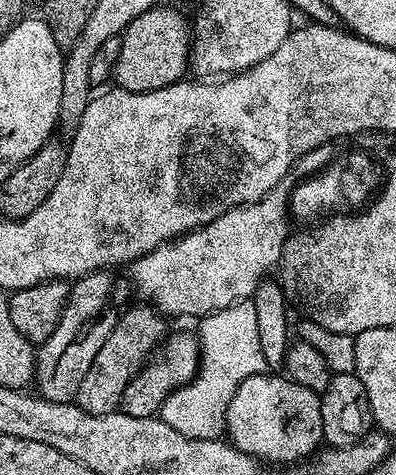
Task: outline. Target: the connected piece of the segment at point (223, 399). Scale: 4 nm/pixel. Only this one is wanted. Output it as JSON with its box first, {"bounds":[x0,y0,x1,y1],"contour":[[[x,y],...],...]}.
{"bounds":[159,300,266,439],"contour":[[[252,300],[234,302],[227,308],[214,310],[213,313],[204,315],[200,319],[199,325],[201,325],[201,334],[199,333],[200,366],[197,374],[184,386],[179,386],[166,396],[159,411],[159,417],[162,422],[175,428],[175,432],[183,432],[183,436],[188,438],[220,439],[226,433],[225,413],[231,396],[239,388],[239,384],[243,384],[243,380],[262,373],[266,369],[262,345],[259,344],[258,317],[255,316],[255,304]]]}

